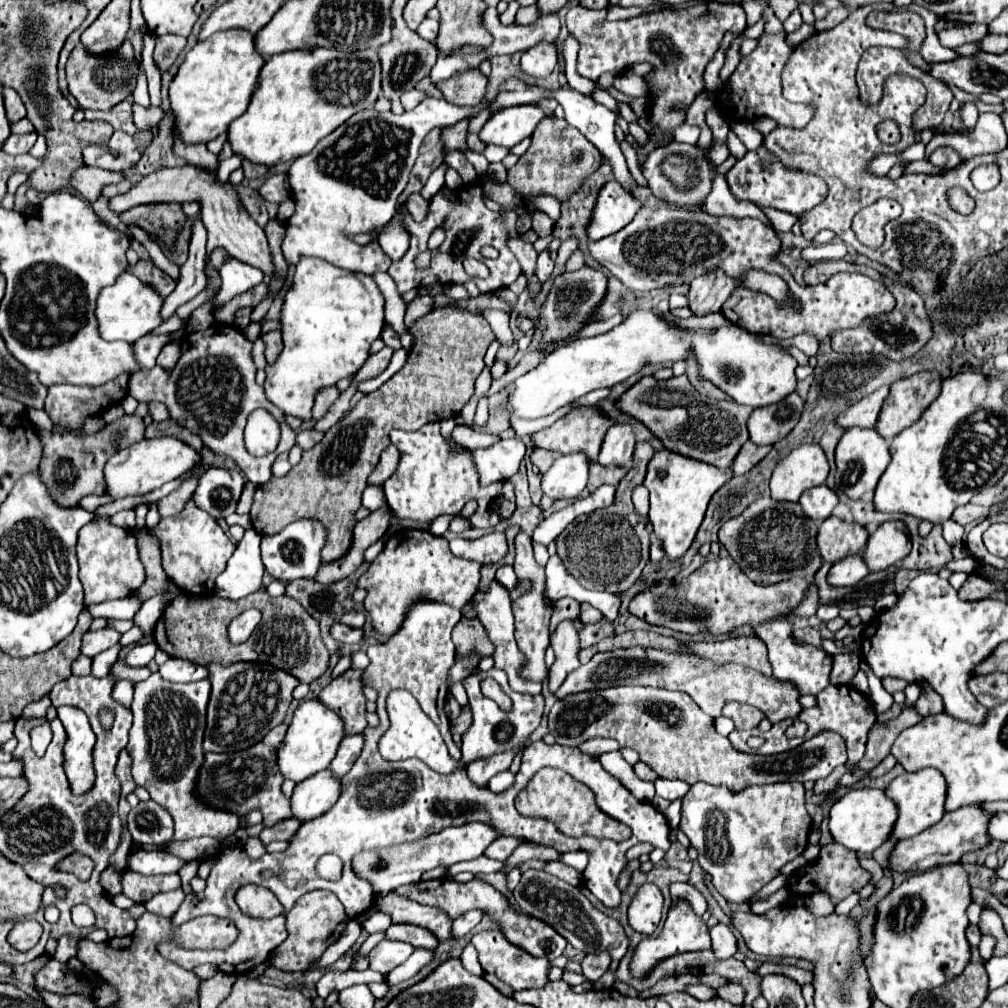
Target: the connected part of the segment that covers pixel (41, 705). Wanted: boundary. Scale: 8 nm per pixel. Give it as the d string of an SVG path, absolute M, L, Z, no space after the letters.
M45 694L41 700L31 702L31 706L25 706L25 712L21 712L19 718L43 718L49 706L51 706L51 700L49 700L49 694Z

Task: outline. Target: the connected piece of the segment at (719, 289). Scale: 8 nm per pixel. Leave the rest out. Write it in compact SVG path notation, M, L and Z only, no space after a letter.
M713 270L703 274L691 282L689 290L689 308L697 316L705 316L709 312L721 310L723 302L729 298L733 290L733 282L723 270Z

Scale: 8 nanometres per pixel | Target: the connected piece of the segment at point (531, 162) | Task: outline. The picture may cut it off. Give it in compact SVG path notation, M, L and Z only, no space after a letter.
M545 116L531 136L529 150L519 158L519 162L509 170L507 176L509 186L519 190L525 202L525 214L521 214L517 220L517 232L525 234L527 230L531 230L531 218L535 212L539 212L531 204L531 198L547 194L555 196L559 202L565 202L583 188L583 184L599 170L599 166L601 166L601 152L577 128L569 126L567 120L563 118Z

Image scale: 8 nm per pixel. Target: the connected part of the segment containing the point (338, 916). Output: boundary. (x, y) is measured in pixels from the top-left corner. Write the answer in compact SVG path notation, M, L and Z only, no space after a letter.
M329 890L307 892L303 898L299 898L295 902L291 912L287 914L287 932L289 932L289 936L273 952L271 964L279 966L283 970L289 970L289 966L291 966L291 972L307 970L313 962L317 962L323 956L327 946L341 936L345 924L347 924L345 910L343 910L339 898L333 892L329 892Z

